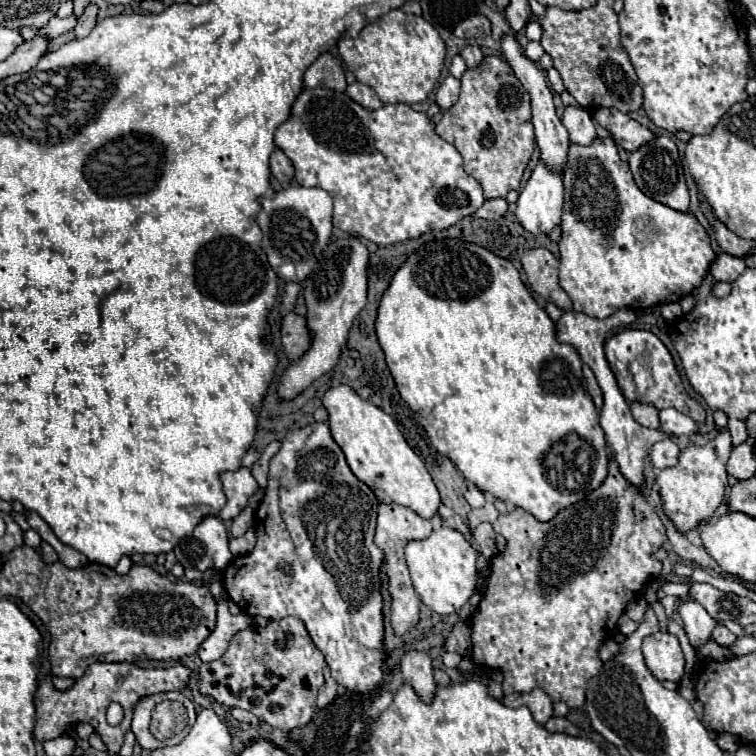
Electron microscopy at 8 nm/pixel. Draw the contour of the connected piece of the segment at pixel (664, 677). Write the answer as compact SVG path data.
M658 631L642 641L644 663L658 681L680 681L684 675L684 657L674 635Z

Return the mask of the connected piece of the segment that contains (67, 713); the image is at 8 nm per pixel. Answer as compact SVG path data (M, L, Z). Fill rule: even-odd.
M94 663L86 669L84 677L78 679L68 691L56 691L50 679L46 679L40 683L36 691L34 737L40 743L48 739L56 739L66 733L68 725L76 725L84 721L96 729L96 733L102 737L110 753L118 753L124 743L124 733L130 729L134 705L148 695L156 695L164 691L180 691L182 687L186 687L188 679L190 679L190 669L186 665L176 665L168 669L142 669L134 663ZM112 701L124 707L124 721L118 727L110 727L106 723L106 709Z

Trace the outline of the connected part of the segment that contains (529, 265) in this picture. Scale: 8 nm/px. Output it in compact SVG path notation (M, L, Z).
M526 249L520 261L532 291L536 291L544 301L552 301L562 311L572 309L570 297L558 283L558 259L548 249Z

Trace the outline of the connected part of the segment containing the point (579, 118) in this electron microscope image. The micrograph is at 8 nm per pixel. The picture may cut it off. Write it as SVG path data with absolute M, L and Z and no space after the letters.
M566 107L562 115L562 123L570 133L570 143L576 145L590 145L596 139L596 129L592 117L584 109Z

